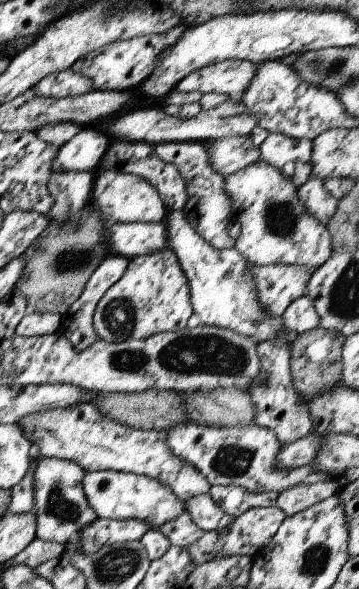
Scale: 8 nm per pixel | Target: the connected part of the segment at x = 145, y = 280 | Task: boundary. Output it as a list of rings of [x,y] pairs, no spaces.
[[[169,247],[128,259],[122,277],[98,300],[93,313],[97,339],[106,343],[141,340],[162,332],[182,329],[192,315],[187,279]]]

